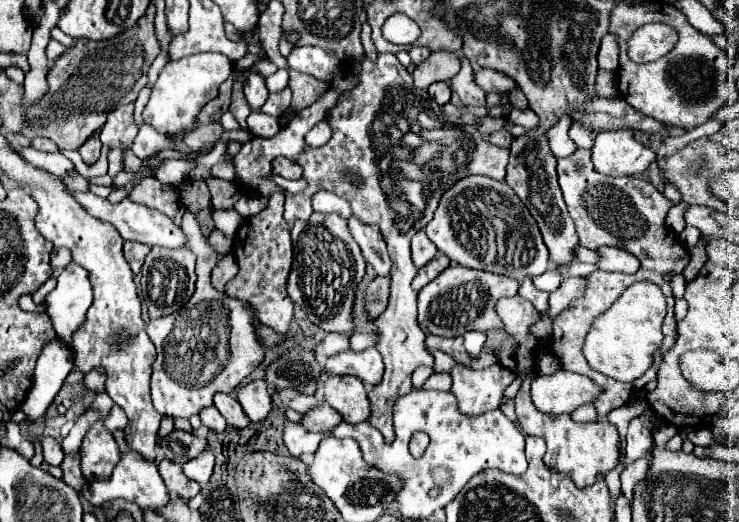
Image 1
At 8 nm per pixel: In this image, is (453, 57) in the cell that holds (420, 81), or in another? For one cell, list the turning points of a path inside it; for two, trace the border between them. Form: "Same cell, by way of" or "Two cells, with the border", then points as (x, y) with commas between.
Same cell, by way of (434, 63)

